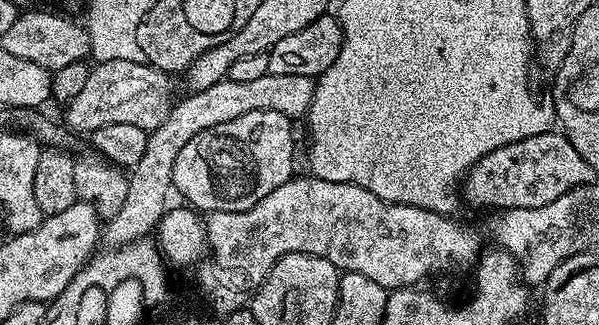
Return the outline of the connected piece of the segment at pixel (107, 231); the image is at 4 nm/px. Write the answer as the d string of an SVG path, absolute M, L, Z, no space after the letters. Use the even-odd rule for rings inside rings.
M268 71L265 77L256 77L253 81L225 78L217 85L209 85L209 89L184 94L184 99L172 106L165 121L149 132L141 161L130 168L125 197L102 228L102 242L107 242L106 246L111 249L125 247L156 230L159 218L169 207L167 194L173 191L173 165L177 161L177 153L181 153L181 149L185 149L185 145L189 145L197 133L213 129L213 125L225 125L225 121L245 117L245 113L258 111L281 113L292 121L298 120L298 115L299 118L306 116L313 101L315 85L316 80L309 75L289 77L287 73Z

